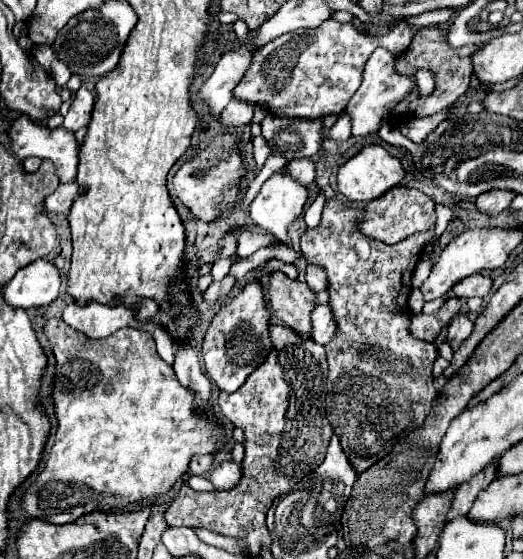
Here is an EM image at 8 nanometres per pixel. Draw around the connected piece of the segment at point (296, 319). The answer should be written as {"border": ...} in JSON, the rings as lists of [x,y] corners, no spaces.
{"border":[[[275,272],[269,286],[271,312],[297,334],[311,334],[311,312],[315,308],[315,292],[305,282],[291,280],[283,272]]]}

